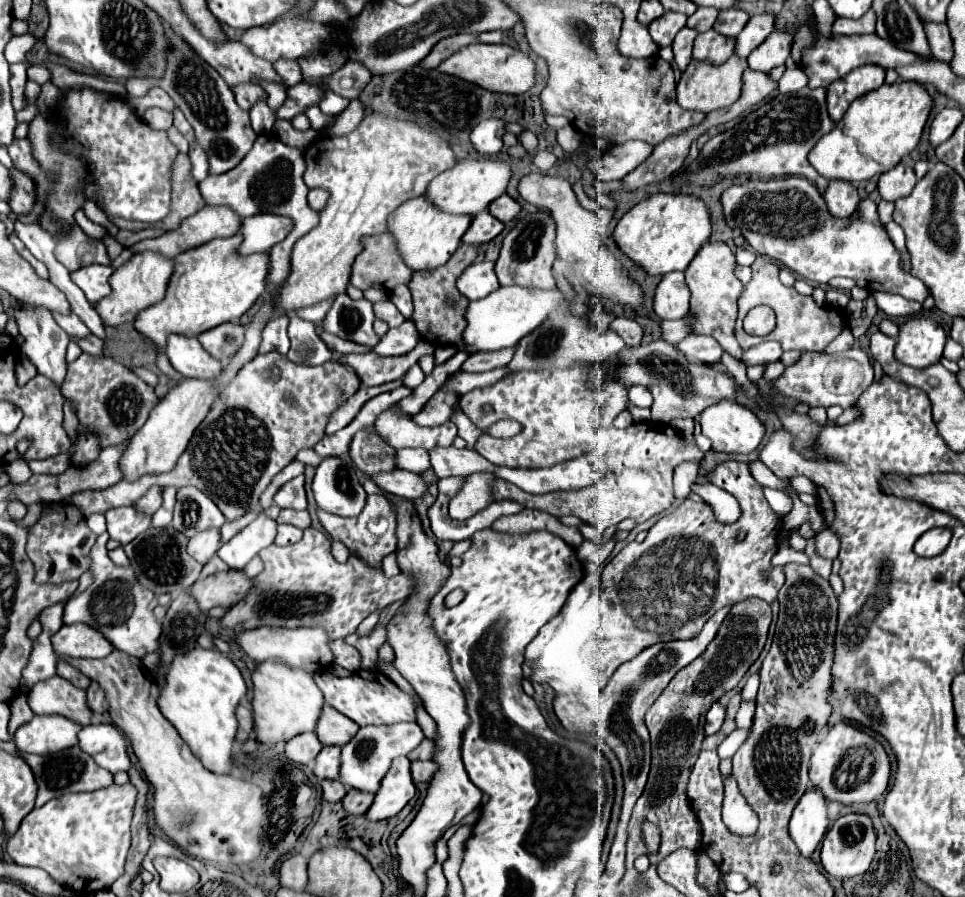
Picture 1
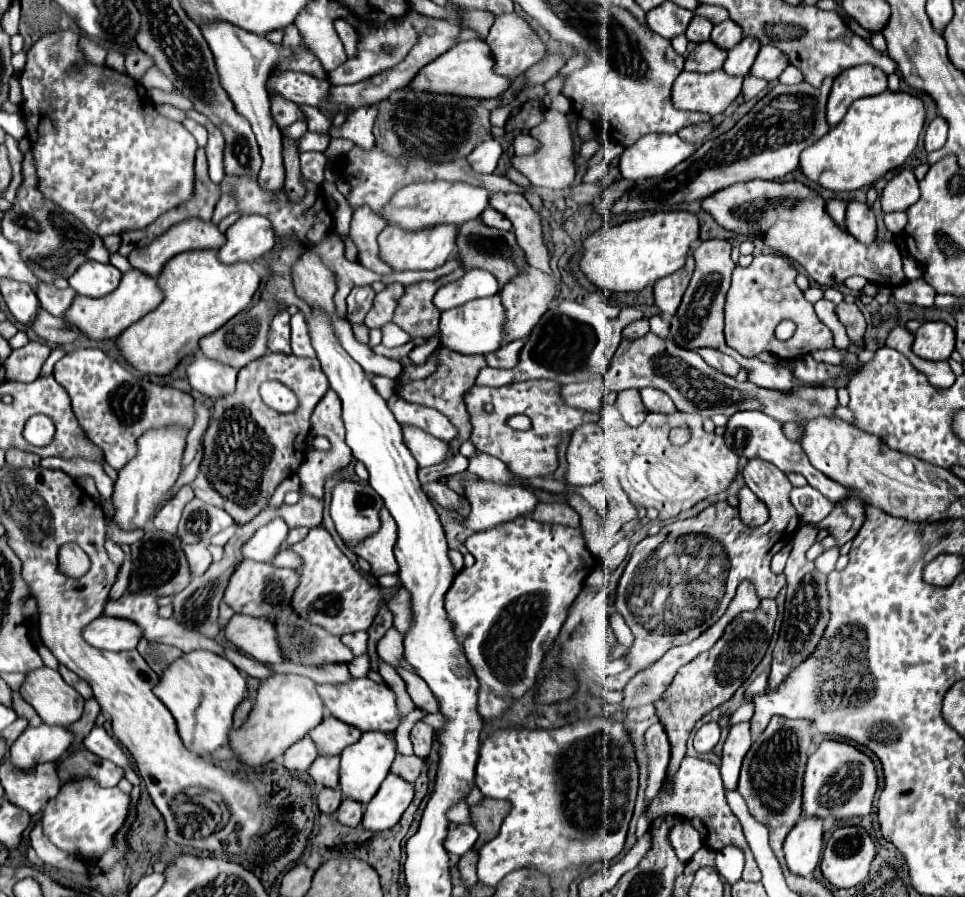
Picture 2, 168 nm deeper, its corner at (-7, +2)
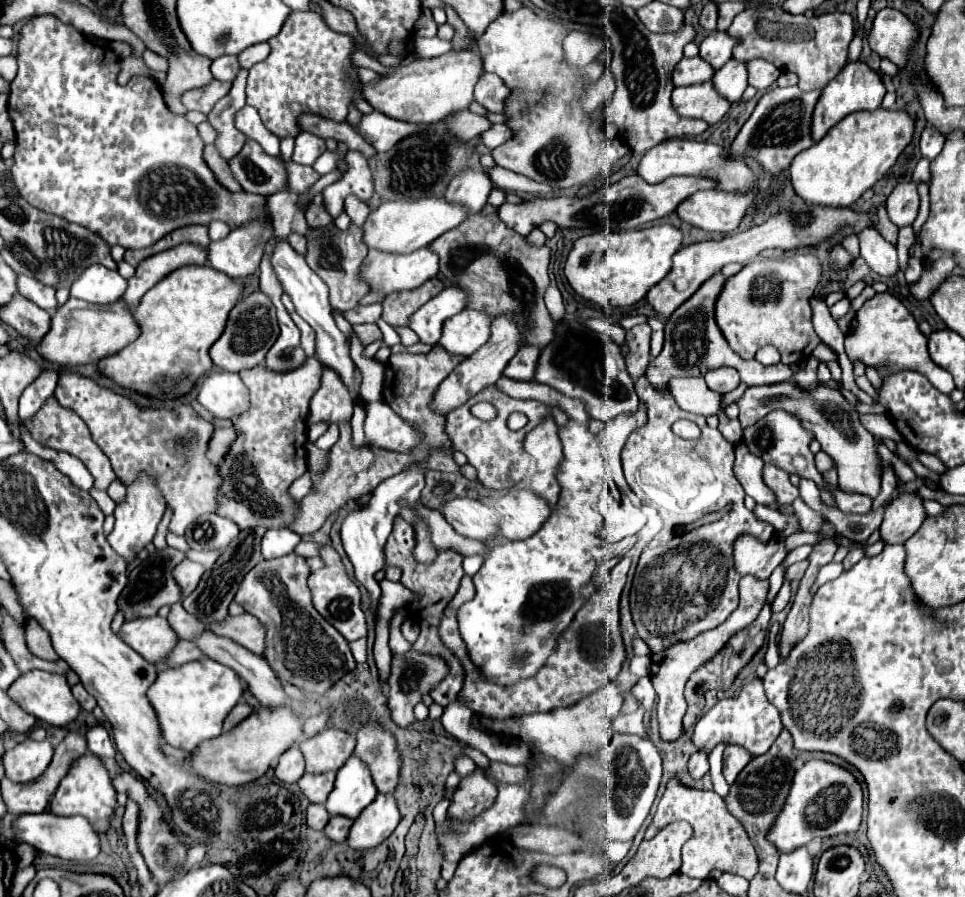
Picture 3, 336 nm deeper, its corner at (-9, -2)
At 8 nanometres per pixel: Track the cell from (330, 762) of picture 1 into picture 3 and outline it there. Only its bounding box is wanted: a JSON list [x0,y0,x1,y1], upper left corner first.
[297,773,335,805]

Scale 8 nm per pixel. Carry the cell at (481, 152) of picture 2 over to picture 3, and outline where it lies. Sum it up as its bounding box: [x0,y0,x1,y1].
[445,169,491,215]

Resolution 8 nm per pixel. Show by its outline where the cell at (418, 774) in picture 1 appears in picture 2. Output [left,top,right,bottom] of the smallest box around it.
[391,753,427,783]

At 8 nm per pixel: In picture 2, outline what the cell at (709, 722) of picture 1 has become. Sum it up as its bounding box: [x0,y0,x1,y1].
[693,721,721,753]

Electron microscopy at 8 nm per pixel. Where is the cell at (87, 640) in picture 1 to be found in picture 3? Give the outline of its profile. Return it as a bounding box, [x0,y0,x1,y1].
[119,615,179,665]

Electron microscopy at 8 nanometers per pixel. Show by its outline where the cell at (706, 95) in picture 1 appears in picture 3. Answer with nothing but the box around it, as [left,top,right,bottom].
[671,81,731,125]

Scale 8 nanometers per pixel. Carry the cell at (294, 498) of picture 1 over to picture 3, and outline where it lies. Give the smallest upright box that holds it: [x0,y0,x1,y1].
[309,367,353,423]

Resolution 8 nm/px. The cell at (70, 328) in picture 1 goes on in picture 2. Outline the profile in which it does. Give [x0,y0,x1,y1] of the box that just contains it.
[35,283,77,317]

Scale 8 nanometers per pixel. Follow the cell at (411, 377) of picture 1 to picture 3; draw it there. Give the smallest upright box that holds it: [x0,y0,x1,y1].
[409,287,467,345]

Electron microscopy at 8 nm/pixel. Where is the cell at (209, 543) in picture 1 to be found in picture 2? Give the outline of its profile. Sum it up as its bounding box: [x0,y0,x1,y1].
[183,543,211,575]

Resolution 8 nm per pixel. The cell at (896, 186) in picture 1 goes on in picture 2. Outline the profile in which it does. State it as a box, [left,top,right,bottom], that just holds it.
[881,169,919,213]

